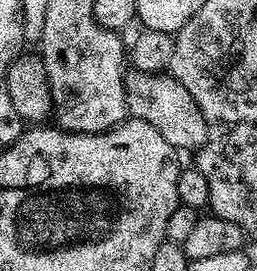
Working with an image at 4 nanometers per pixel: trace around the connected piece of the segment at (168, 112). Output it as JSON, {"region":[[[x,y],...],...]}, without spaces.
{"region":[[[128,71],[123,78],[123,89],[127,95],[127,110],[134,119],[149,122],[169,146],[177,150],[197,150],[207,141],[207,119],[197,106],[193,94],[170,74],[158,72]]]}

